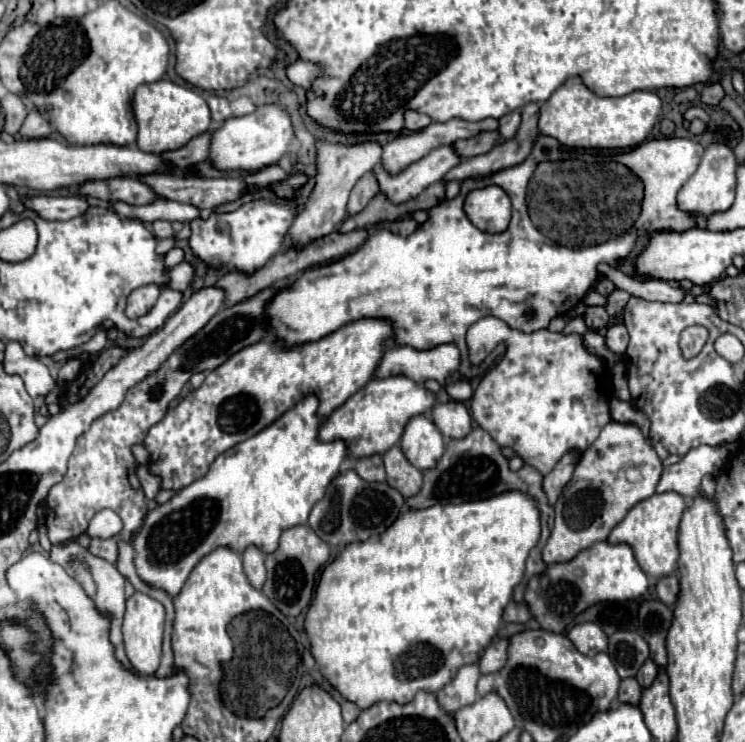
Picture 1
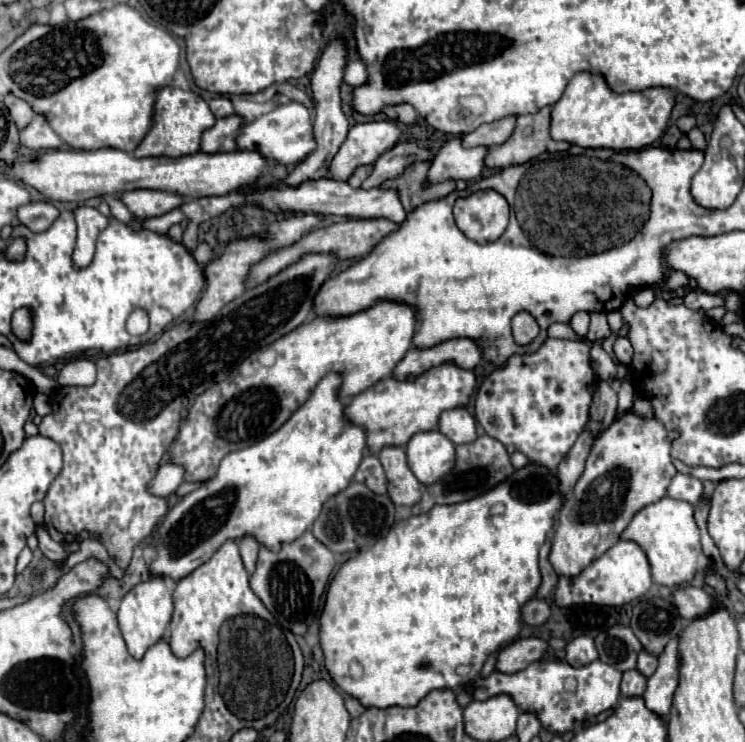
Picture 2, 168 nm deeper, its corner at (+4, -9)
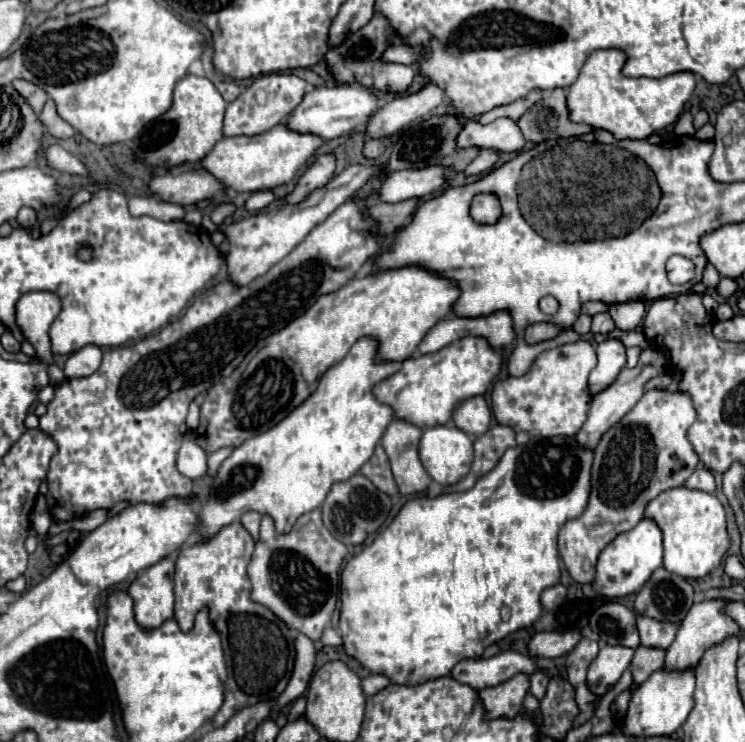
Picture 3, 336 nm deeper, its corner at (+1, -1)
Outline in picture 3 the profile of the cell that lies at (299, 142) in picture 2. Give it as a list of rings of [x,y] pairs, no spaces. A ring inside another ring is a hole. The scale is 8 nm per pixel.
[[[332,86],[332,88],[314,88],[306,94],[306,100],[302,100],[302,104],[294,110],[294,116],[290,116],[290,128],[298,128],[298,132],[318,132],[318,136],[332,140],[338,138],[342,134],[350,134],[352,130],[356,130],[358,126],[364,126],[370,116],[380,108],[382,98],[378,94],[374,94],[368,88],[362,86]]]

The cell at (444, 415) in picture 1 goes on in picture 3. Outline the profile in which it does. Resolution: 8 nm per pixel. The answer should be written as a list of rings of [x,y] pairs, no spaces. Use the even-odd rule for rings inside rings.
[[[474,396],[470,400],[464,400],[458,406],[458,412],[454,412],[454,416],[452,416],[452,422],[460,430],[464,430],[466,434],[472,434],[472,436],[484,434],[490,426],[490,420],[492,420],[492,412],[490,412],[490,406],[484,396]]]

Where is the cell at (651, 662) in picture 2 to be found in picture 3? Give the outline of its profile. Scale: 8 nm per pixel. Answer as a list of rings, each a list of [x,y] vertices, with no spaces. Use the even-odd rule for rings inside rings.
[[[636,614],[636,622],[638,622],[642,644],[652,646],[652,648],[668,648],[672,640],[676,638],[676,632],[682,624],[682,622],[662,622],[662,620],[642,616],[642,614]]]

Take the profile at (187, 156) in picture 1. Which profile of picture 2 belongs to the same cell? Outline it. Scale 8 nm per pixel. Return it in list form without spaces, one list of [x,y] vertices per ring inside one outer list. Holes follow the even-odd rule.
[[[227,116],[217,120],[207,132],[201,136],[201,152],[233,152],[235,150],[235,136],[241,128],[243,120],[239,116]]]

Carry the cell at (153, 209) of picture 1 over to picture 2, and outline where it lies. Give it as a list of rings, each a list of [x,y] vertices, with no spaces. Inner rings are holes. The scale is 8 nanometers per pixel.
[[[81,206],[75,210],[75,220],[77,220],[77,248],[73,252],[73,262],[77,268],[85,268],[93,258],[91,248],[95,246],[99,232],[107,228],[109,218],[95,208]]]

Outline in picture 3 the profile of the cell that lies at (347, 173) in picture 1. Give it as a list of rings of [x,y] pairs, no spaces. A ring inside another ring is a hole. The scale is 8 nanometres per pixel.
[[[426,84],[414,94],[402,94],[402,98],[394,98],[386,102],[368,122],[368,136],[392,136],[400,132],[410,122],[426,116],[434,108],[438,108],[446,100],[444,90],[436,84]]]

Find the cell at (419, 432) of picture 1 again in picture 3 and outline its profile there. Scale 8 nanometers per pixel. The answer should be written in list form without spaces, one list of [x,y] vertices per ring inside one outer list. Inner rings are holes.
[[[434,426],[422,434],[422,464],[434,482],[456,484],[470,470],[472,438],[456,426]]]

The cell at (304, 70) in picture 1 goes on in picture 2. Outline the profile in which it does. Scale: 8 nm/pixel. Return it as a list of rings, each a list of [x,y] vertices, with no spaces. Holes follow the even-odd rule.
[[[349,58],[345,72],[343,72],[343,82],[349,86],[359,86],[367,80],[367,72],[365,72],[365,64],[359,58]]]

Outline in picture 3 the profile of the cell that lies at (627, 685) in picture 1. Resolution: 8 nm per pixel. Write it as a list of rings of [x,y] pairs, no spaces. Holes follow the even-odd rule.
[[[638,646],[636,654],[632,658],[632,664],[630,664],[634,682],[642,684],[652,672],[660,670],[664,666],[664,656],[666,656],[666,650],[662,650],[662,648]]]

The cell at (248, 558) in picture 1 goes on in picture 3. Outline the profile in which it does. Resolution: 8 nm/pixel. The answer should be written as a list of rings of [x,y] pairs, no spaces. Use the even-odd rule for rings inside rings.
[[[246,512],[242,516],[242,526],[254,536],[254,540],[258,538],[258,528],[260,528],[260,514],[258,512]]]

